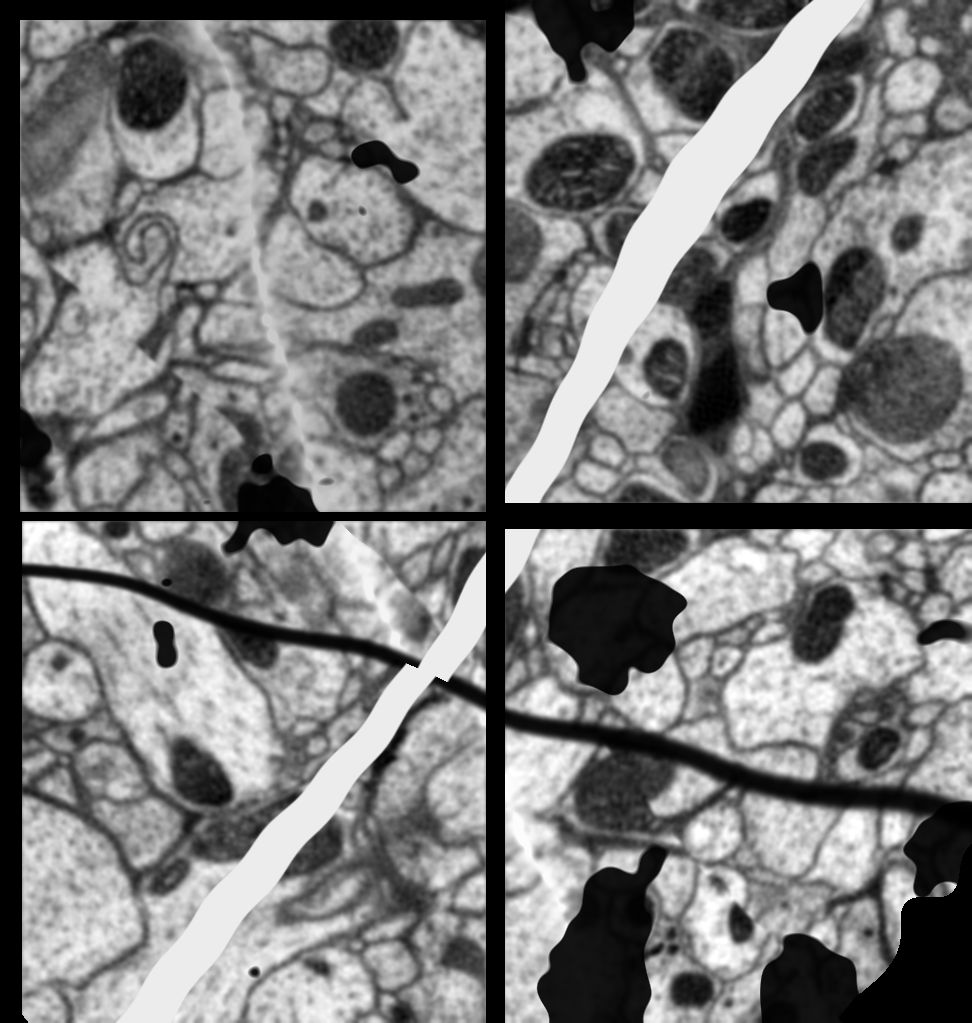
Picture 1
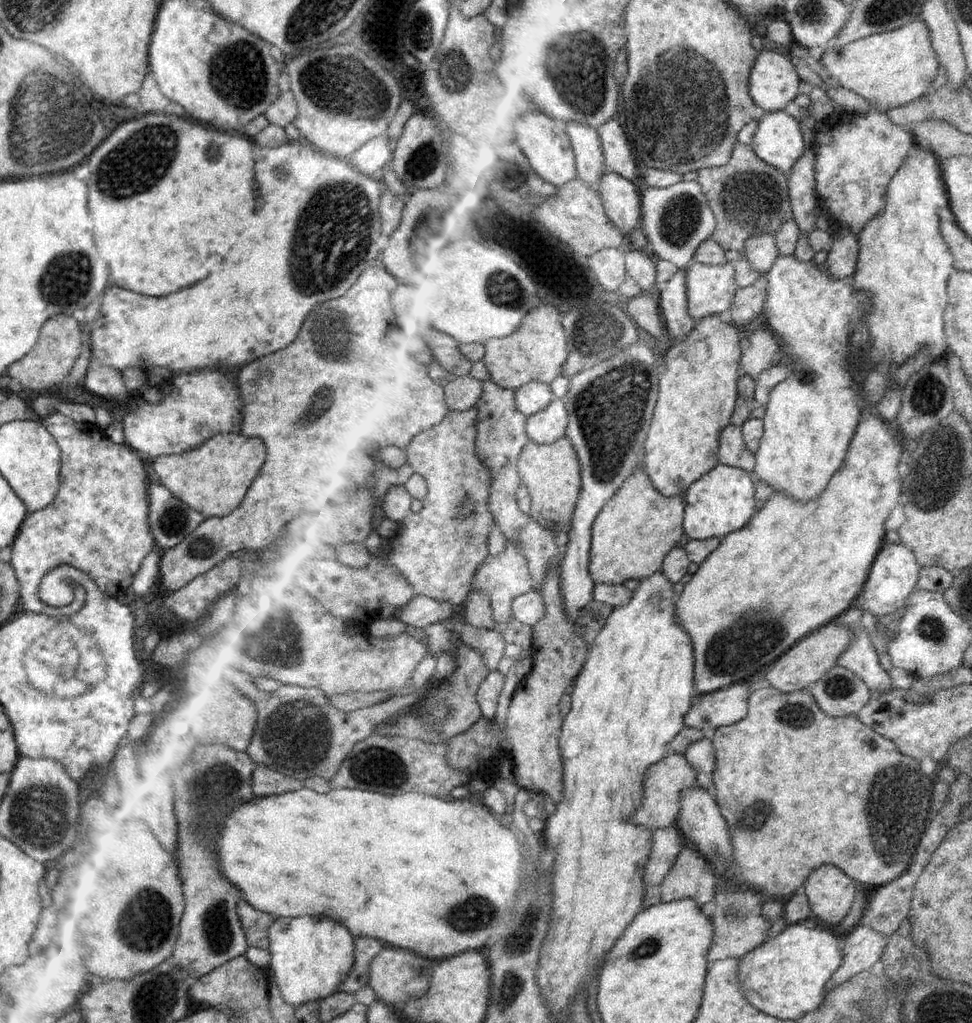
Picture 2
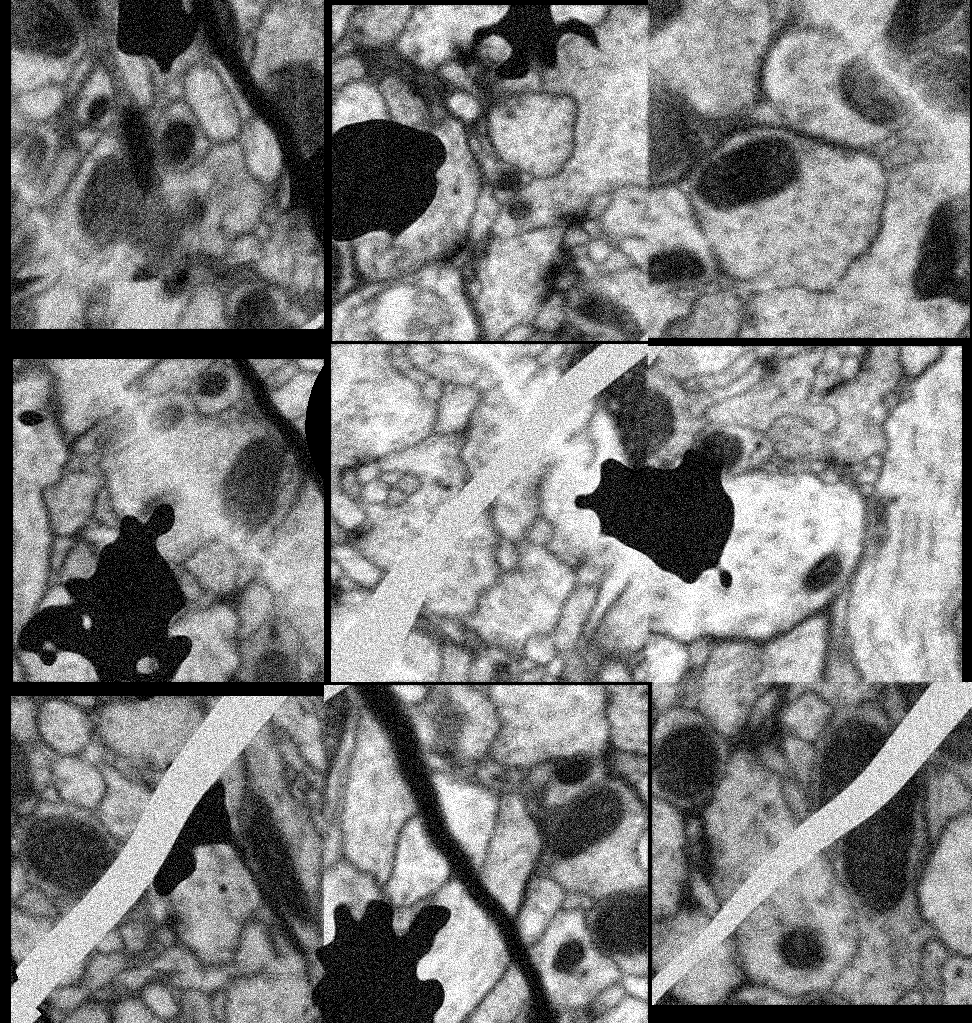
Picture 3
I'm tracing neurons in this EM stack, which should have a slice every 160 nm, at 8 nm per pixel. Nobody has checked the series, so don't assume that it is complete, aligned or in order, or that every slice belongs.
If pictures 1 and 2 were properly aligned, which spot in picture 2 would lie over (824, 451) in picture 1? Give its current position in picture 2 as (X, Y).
(675, 209)

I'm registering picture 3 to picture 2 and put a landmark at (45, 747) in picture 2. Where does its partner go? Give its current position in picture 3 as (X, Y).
(691, 710)

